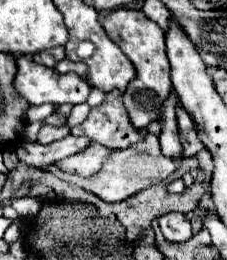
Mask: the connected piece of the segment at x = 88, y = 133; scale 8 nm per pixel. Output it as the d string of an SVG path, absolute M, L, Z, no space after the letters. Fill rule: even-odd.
M117 89L109 91L105 95L105 101L93 107L81 125L71 127L71 135L87 137L95 143L101 143L113 149L129 147L141 141L141 135L137 133L137 129L129 125L129 117L121 103L121 91Z

